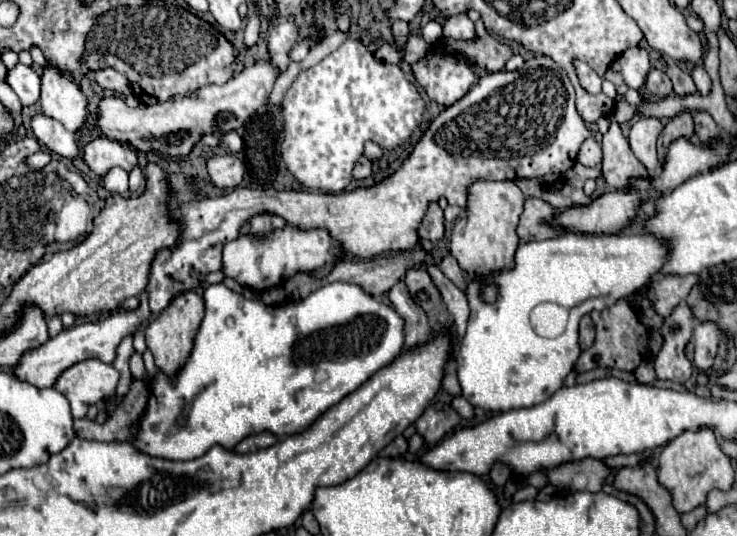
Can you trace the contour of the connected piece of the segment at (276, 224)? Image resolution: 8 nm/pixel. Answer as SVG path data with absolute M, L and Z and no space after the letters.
M260 214L256 216L252 222L250 222L250 232L252 236L266 236L266 232L272 232L272 230L278 230L278 228L284 228L284 220L278 218L278 216L272 216L272 214Z

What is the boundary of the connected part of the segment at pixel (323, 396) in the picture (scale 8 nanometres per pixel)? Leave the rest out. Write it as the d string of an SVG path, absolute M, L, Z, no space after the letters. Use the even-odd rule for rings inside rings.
M350 282L326 284L312 292L306 300L284 306L266 306L258 300L246 300L242 294L232 292L224 284L209 285L203 291L203 299L205 315L194 338L194 356L190 356L186 366L178 372L178 382L172 382L168 376L158 372L158 380L152 384L152 394L140 420L140 430L134 438L136 448L142 448L142 452L152 456L192 460L204 456L210 446L220 444L224 448L234 448L246 436L264 430L276 436L304 432L330 406L360 388L380 368L392 364L404 348L402 316L398 316L392 306L378 302L366 290ZM193 400L194 410L190 412L190 420L182 422L184 408L186 404L192 405Z

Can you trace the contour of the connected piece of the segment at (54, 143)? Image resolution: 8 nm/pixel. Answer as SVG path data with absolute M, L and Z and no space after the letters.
M38 114L32 118L32 130L34 130L38 142L42 142L50 152L54 152L60 158L66 158L70 162L82 160L82 154L76 144L76 136L70 134L66 128L62 128L60 122Z

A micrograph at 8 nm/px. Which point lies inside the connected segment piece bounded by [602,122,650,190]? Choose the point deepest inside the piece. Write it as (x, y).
(620, 166)

